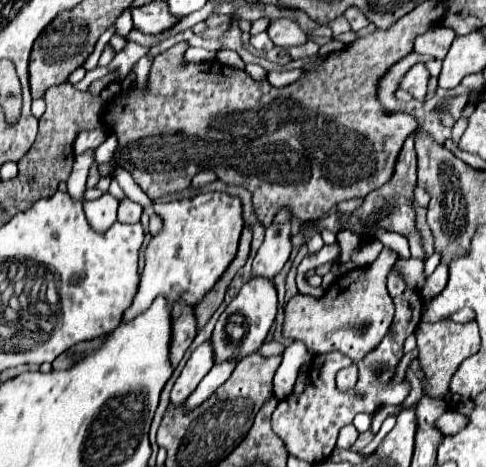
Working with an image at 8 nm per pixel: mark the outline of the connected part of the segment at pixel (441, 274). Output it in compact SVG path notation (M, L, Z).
M440 264L440 266L432 272L432 276L426 278L426 284L420 288L422 300L428 302L428 300L432 300L434 296L438 296L438 294L444 290L446 282L448 282L448 268Z

